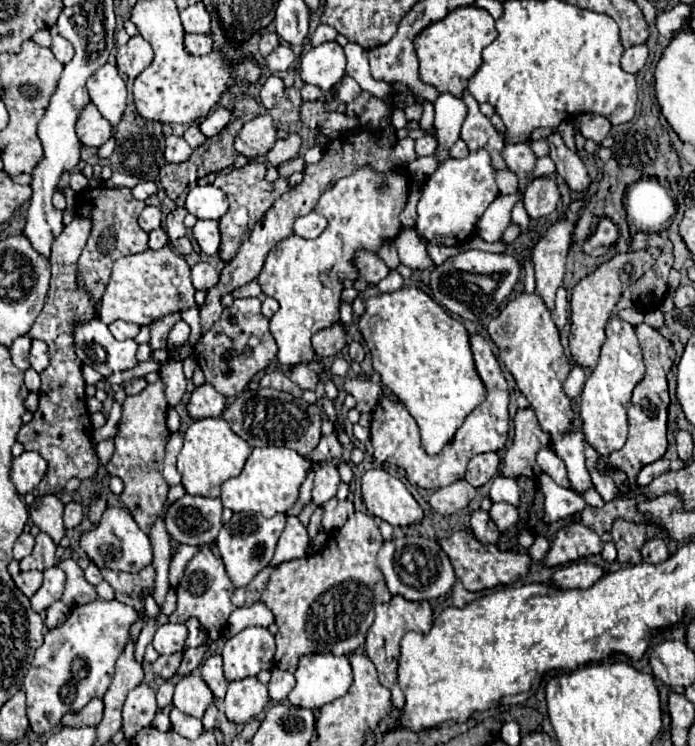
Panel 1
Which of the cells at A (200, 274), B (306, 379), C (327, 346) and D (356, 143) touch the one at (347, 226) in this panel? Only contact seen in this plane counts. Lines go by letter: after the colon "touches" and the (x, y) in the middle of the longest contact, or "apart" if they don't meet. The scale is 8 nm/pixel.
A: apart
B: touches (301, 363)
C: touches (315, 333)
D: touches (344, 177)

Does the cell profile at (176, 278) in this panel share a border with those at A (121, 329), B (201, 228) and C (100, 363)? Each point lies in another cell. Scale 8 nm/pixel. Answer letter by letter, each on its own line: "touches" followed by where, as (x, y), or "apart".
A: touches (126, 321)
B: apart
C: touches (102, 321)

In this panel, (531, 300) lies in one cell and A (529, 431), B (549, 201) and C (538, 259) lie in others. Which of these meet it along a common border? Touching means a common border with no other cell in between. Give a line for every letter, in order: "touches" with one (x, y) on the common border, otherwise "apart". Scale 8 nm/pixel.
A: touches (538, 422)
B: apart
C: touches (543, 302)

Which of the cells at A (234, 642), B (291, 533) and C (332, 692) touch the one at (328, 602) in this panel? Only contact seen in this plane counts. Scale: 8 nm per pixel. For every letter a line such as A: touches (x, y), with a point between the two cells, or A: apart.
A: touches (275, 650)
B: touches (290, 559)
C: touches (318, 652)

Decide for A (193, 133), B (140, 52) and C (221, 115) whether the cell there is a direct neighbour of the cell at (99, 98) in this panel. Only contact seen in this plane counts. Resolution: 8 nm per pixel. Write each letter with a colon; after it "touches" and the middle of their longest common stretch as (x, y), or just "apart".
A: apart
B: touches (119, 72)
C: apart

